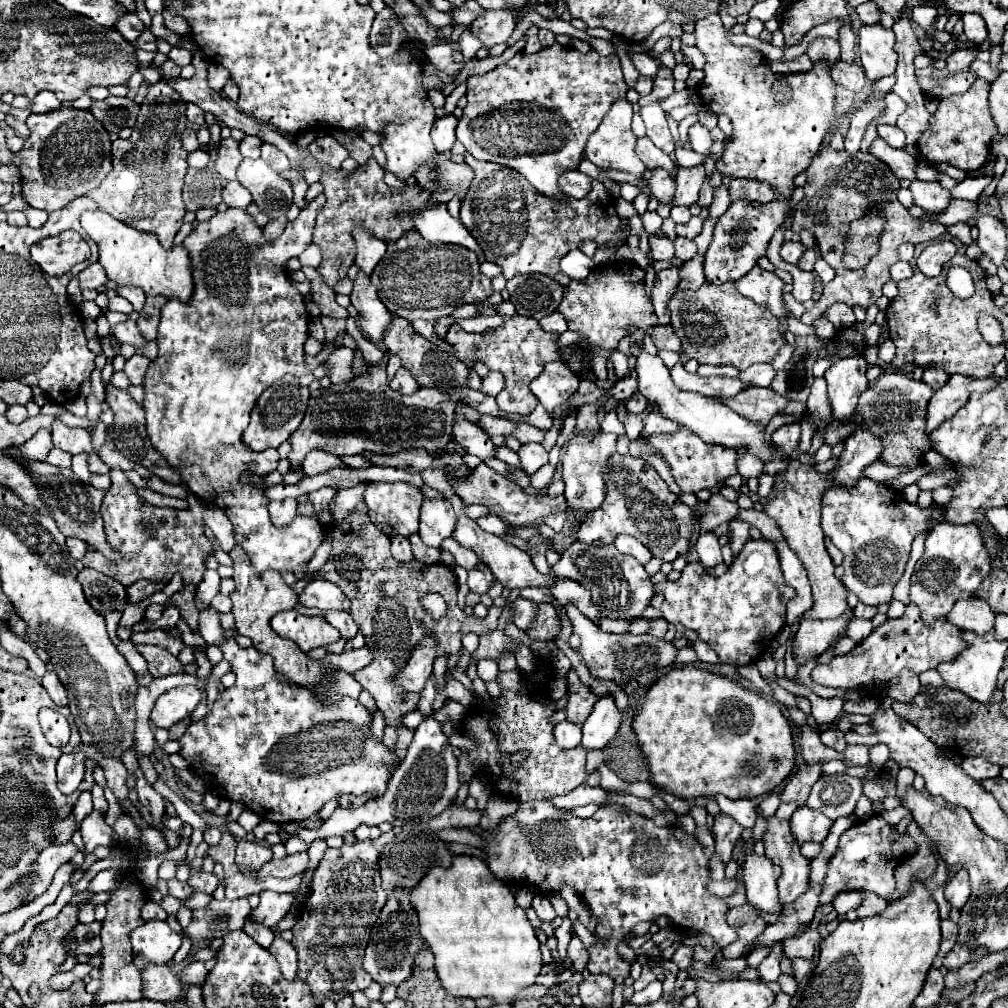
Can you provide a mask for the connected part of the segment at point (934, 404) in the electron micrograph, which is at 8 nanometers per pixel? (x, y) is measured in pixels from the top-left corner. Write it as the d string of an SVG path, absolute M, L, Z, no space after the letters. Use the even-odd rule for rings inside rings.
M954 374L950 376L948 384L940 390L936 390L936 394L932 396L930 404L928 404L928 416L926 416L926 432L936 430L944 420L952 418L952 414L956 414L956 410L960 406L964 406L964 400L970 398L972 392L988 392L996 388L996 378L988 376L988 378L968 378L968 376L960 376Z

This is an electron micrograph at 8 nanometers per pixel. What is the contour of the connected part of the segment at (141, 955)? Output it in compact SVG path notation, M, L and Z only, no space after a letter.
M150 920L130 934L134 964L142 970L146 964L166 964L182 944L182 936L172 932L166 922Z

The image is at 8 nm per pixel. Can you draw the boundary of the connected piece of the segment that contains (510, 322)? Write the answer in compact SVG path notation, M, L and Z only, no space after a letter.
M520 314L504 316L504 322L486 334L470 334L462 330L458 324L452 324L446 332L446 342L454 348L456 358L468 364L468 370L474 368L476 362L488 362L490 370L498 370L504 376L504 390L496 396L496 402L502 412L528 416L538 404L538 398L530 392L530 382L544 372L546 362L562 360L558 348L558 334L548 334L538 326L538 320L524 318Z

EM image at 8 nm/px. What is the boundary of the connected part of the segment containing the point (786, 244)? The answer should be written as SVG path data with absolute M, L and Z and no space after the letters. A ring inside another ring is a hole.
M784 240L782 246L780 246L780 258L784 262L790 262L790 264L796 264L796 258L800 258L804 254L806 246L802 242L792 242L792 240Z

